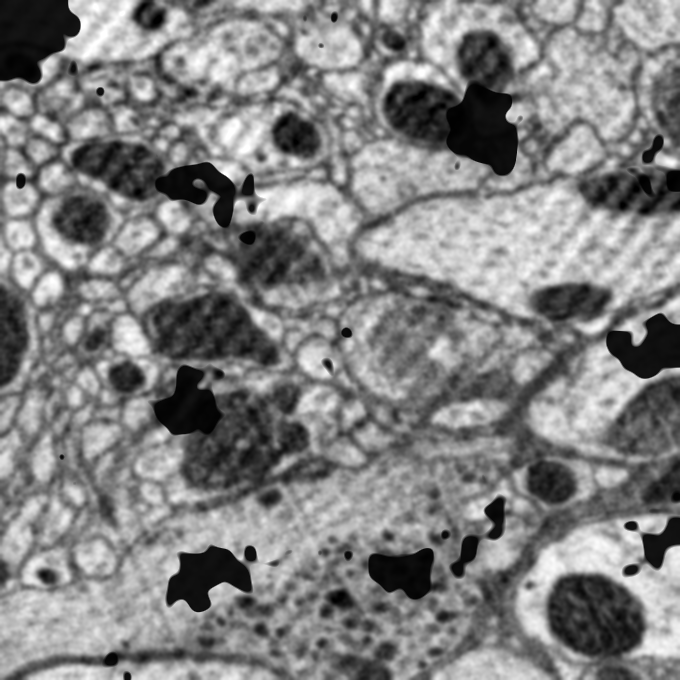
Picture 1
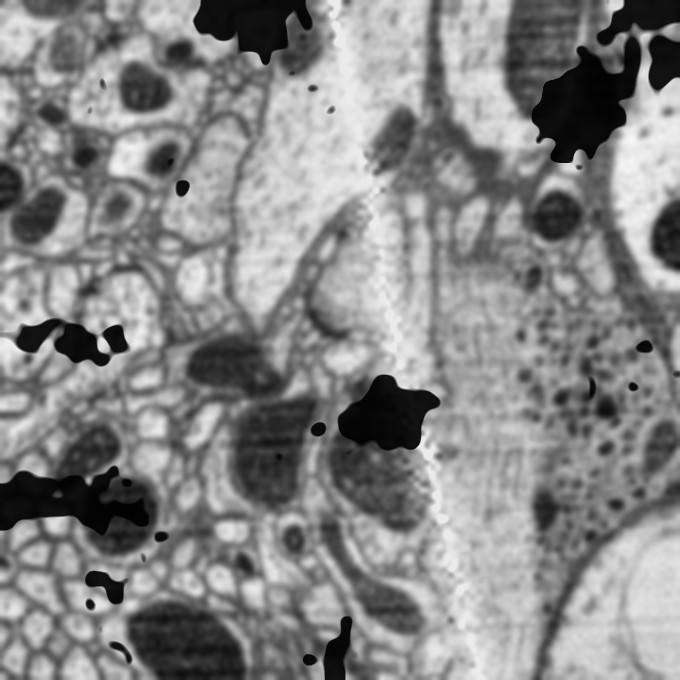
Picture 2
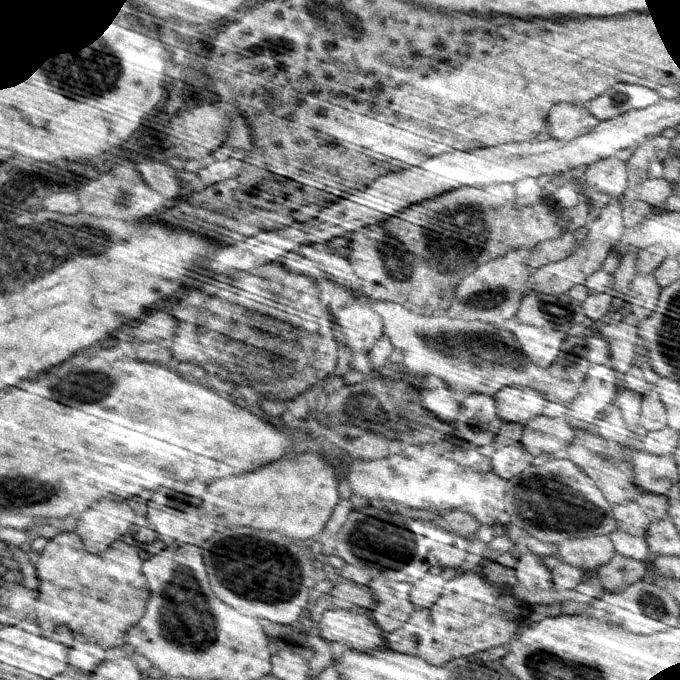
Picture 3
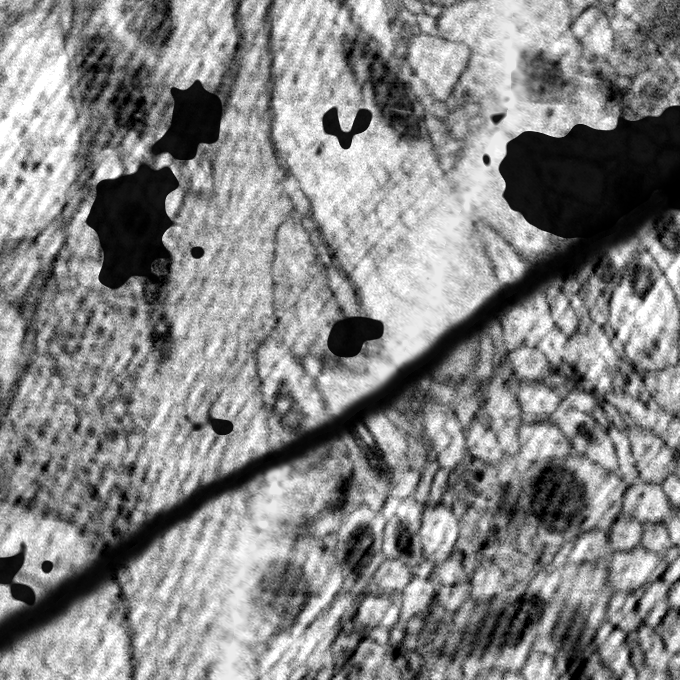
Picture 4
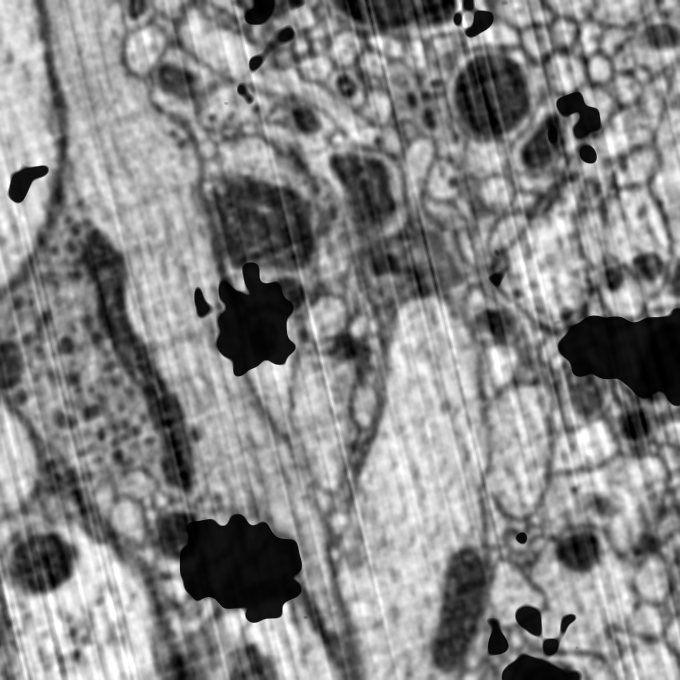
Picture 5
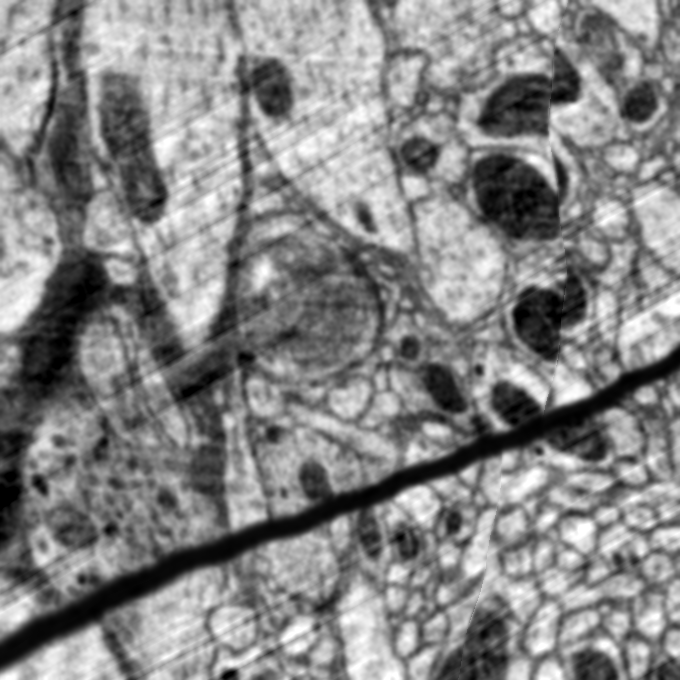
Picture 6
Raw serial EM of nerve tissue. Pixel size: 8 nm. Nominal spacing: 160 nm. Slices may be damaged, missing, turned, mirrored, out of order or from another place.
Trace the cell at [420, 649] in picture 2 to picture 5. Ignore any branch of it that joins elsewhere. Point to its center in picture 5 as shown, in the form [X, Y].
[145, 46]

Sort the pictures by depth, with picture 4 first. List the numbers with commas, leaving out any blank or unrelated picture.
4, 5, 2, 1, 3, 6

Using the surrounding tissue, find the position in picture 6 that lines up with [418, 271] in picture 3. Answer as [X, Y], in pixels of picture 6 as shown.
[322, 483]

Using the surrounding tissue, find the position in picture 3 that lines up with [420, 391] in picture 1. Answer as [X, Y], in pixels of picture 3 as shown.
[258, 290]

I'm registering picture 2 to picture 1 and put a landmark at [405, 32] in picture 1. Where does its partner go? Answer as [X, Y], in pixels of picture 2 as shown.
[84, 142]

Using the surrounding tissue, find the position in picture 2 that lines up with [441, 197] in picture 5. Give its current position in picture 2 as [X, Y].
[196, 435]

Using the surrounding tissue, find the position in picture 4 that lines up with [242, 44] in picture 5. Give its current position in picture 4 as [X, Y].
[333, 627]

